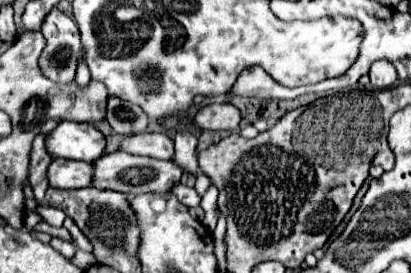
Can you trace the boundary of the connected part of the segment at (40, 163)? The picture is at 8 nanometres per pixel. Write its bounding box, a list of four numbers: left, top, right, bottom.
[29,134,51,202]

